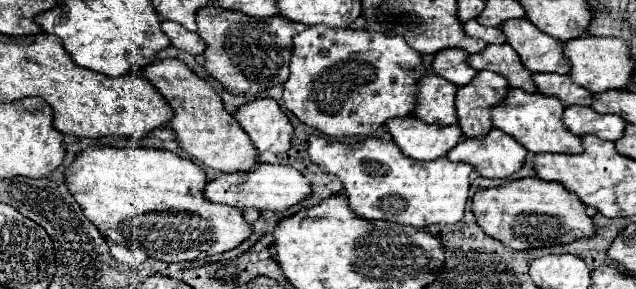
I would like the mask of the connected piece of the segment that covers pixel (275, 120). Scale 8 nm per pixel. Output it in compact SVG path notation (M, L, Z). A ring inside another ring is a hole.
M257 98L253 102L243 104L233 112L233 118L247 132L247 136L253 140L253 146L255 146L257 152L269 150L273 154L283 154L283 152L289 150L293 126L291 126L289 118L285 116L285 112L279 108L279 104L273 98Z

